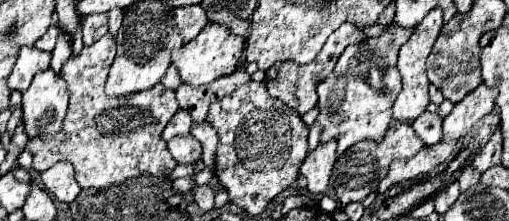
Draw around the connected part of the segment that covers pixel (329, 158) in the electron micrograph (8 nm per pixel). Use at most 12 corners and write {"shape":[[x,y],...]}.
{"shape":[[336,140],[320,142],[300,168],[310,194],[324,194]]}

